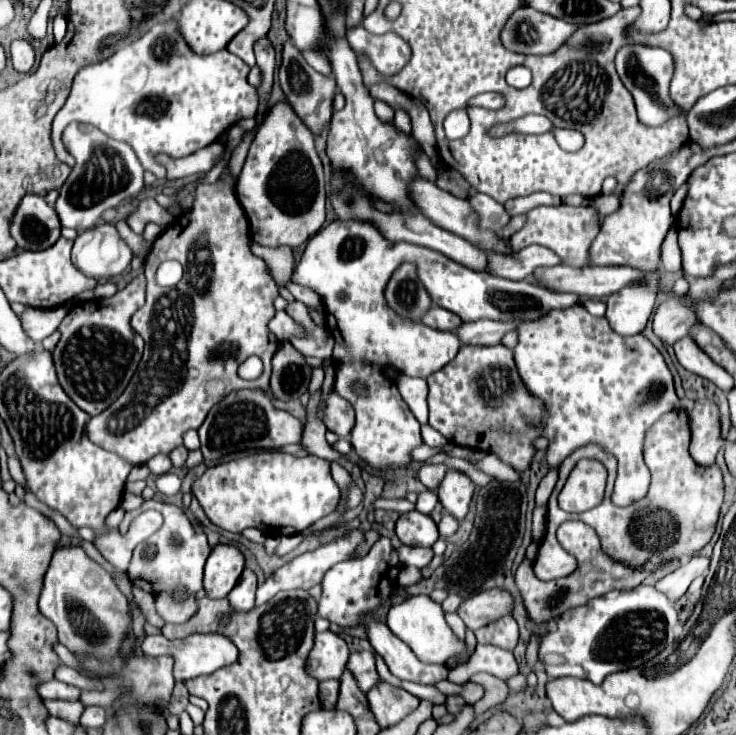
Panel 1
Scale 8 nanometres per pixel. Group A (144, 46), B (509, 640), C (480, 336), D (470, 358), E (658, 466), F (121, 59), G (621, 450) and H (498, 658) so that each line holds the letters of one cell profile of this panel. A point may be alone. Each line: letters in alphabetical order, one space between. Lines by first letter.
A F
B
C
D
E
G
H

